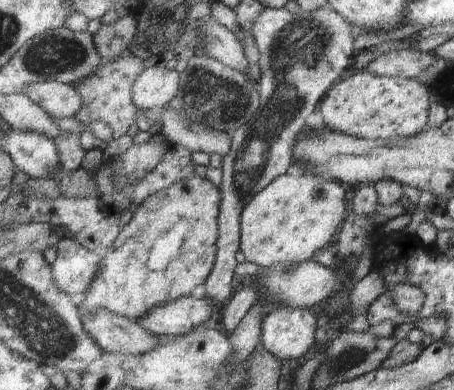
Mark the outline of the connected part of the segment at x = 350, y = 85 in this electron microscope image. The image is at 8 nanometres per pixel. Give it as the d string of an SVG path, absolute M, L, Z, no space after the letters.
M367 70L335 83L319 105L329 129L364 139L390 139L413 136L427 129L432 101L427 86L417 79L386 77Z

